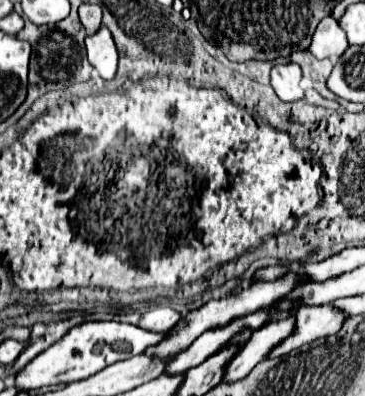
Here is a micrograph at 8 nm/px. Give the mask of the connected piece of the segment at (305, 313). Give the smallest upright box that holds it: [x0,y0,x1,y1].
[269,303,347,357]

